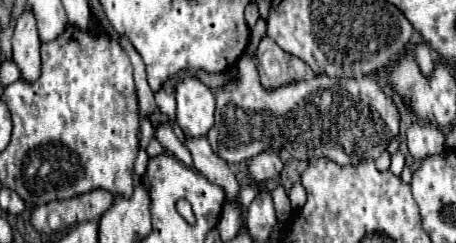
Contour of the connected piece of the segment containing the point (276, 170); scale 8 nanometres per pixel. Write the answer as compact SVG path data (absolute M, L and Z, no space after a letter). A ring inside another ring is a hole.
M264 151L264 153L256 155L256 157L248 163L250 177L252 177L256 183L278 177L282 169L284 169L284 161L282 161L280 155L274 153L274 151Z

